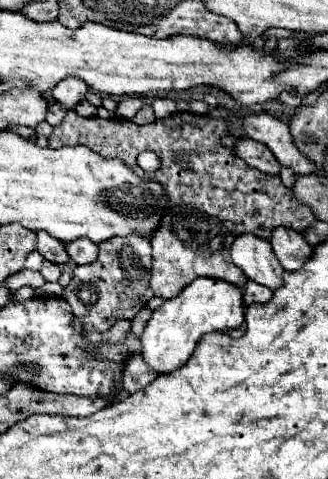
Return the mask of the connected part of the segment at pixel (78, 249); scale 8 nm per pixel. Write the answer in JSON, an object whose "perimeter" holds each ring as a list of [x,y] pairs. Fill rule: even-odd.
{"perimeter":[[[79,237],[79,239],[75,239],[73,243],[67,245],[67,253],[69,253],[73,263],[85,265],[85,263],[91,263],[97,257],[97,243],[89,241],[87,237]]]}

